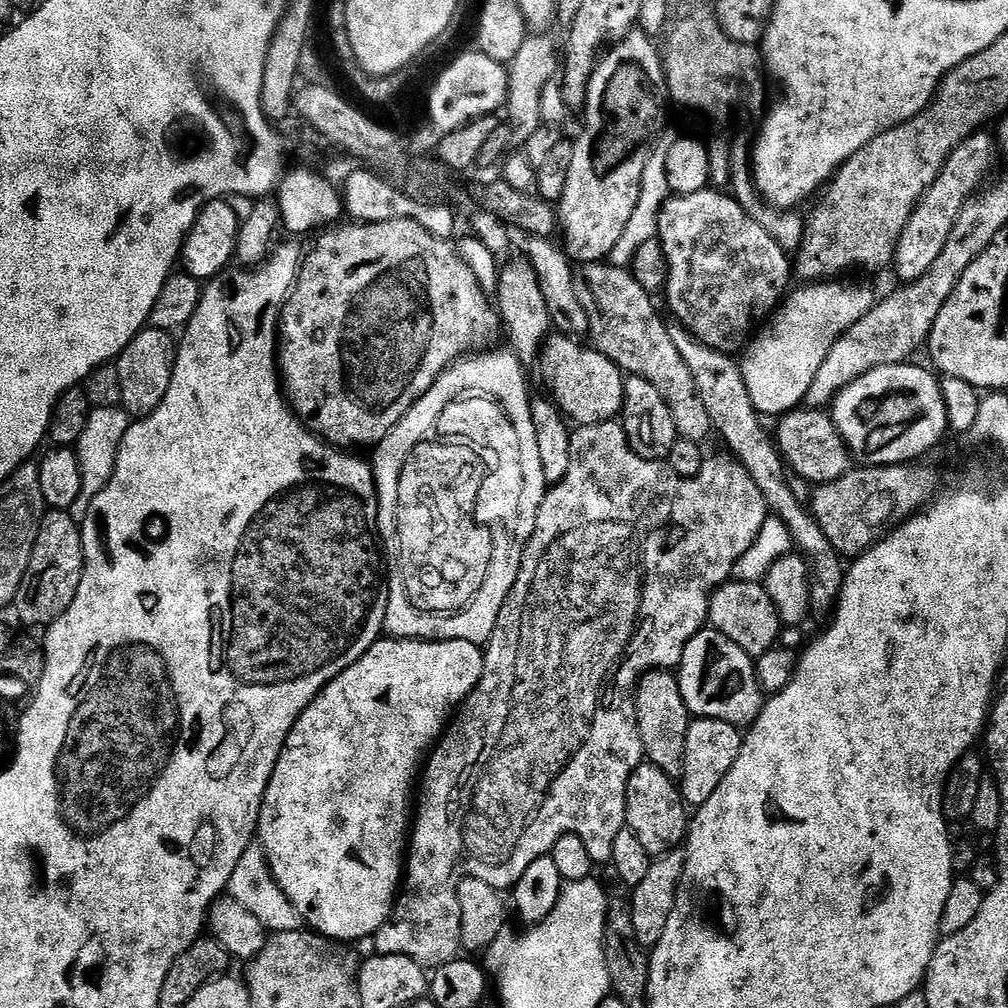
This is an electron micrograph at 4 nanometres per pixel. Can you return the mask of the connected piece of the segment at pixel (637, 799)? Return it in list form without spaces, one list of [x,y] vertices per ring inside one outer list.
[[[642,763],[630,774],[626,790],[627,827],[638,834],[638,842],[653,858],[673,852],[685,843],[690,827],[690,812],[684,803],[677,781],[667,776],[658,766]]]

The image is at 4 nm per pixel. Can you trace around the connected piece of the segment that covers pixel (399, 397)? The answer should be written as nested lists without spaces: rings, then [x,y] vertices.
[[[414,220],[374,222],[373,224],[347,223],[329,227],[327,231],[320,234],[325,236],[317,238],[312,253],[309,256],[307,253],[303,257],[296,287],[293,288],[291,296],[288,297],[288,303],[280,314],[278,375],[293,413],[309,432],[341,450],[360,450],[356,448],[364,448],[367,444],[375,446],[382,442],[382,438],[392,436],[394,426],[398,426],[407,417],[410,406],[420,404],[424,396],[435,389],[432,387],[435,386],[436,379],[443,372],[447,373],[452,365],[465,354],[471,353],[472,347],[476,347],[476,350],[483,349],[480,347],[483,346],[484,340],[490,339],[495,334],[496,328],[498,332],[501,323],[493,301],[477,284],[468,264],[458,255],[457,249],[449,241],[439,240],[432,236]]]

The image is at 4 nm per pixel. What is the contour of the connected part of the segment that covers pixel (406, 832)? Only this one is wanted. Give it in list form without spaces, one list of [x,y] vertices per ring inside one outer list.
[[[381,638],[376,641],[374,646],[370,646],[370,650],[366,654],[362,654],[362,658],[358,658],[358,662],[354,662],[354,666],[347,668],[343,674],[338,678],[331,680],[331,682],[323,688],[319,694],[316,695],[316,699],[310,702],[308,709],[300,715],[295,726],[289,730],[288,737],[284,743],[284,749],[278,758],[278,762],[274,766],[274,774],[270,778],[268,789],[264,795],[264,801],[262,802],[260,826],[258,829],[258,843],[260,847],[264,849],[264,856],[268,860],[268,868],[272,872],[272,877],[278,882],[278,886],[282,886],[286,898],[290,898],[290,902],[294,906],[294,910],[299,914],[301,921],[303,921],[311,931],[318,932],[322,936],[327,936],[330,940],[338,940],[341,942],[353,942],[352,940],[364,940],[366,938],[368,940],[369,938],[374,937],[379,929],[391,918],[392,910],[396,905],[398,893],[402,888],[402,877],[406,872],[406,849],[410,844],[410,813],[414,808],[414,789],[417,787],[418,777],[421,775],[422,769],[425,767],[432,749],[436,747],[440,737],[444,735],[450,723],[450,717],[461,707],[461,705],[463,705],[464,701],[468,699],[468,695],[475,690],[483,673],[484,648],[479,644],[462,642],[461,640],[401,640],[399,638]]]

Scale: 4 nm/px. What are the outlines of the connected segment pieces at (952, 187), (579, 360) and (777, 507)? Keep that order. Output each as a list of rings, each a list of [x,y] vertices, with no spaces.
[[[981,130],[952,150],[938,178],[934,178],[934,182],[925,190],[910,222],[906,222],[906,230],[902,230],[902,238],[898,238],[894,261],[896,276],[905,285],[920,280],[926,270],[934,266],[938,254],[942,254],[946,246],[946,238],[950,238],[950,230],[954,230],[954,222],[958,222],[958,214],[962,214],[966,202],[981,191],[985,183],[983,180],[992,168],[992,148],[994,152],[993,137],[991,140],[986,133],[987,131]]]
[[[553,335],[545,343],[538,361],[538,369],[552,391],[552,403],[576,426],[594,426],[616,420],[624,411],[625,373],[617,364],[610,362],[610,358],[597,352],[595,347],[585,344],[571,336]]]
[[[669,323],[668,333],[674,346],[678,346],[678,354],[682,354],[686,366],[690,366],[690,374],[694,374],[702,406],[706,406],[706,414],[710,414],[715,435],[724,439],[724,444],[733,452],[729,453],[736,463],[748,471],[750,478],[754,478],[758,490],[762,490],[762,498],[766,498],[769,513],[778,517],[786,526],[786,530],[790,530],[795,551],[808,561],[808,602],[811,611],[820,616],[831,617],[840,601],[840,591],[846,575],[845,561],[840,552],[834,550],[834,542],[826,538],[826,533],[822,531],[822,526],[818,526],[805,501],[803,504],[796,497],[795,490],[788,485],[789,473],[786,471],[784,457],[780,455],[769,429],[767,432],[760,425],[762,416],[756,412],[753,402],[750,402],[741,365],[731,355],[718,352],[695,340],[681,324]]]

